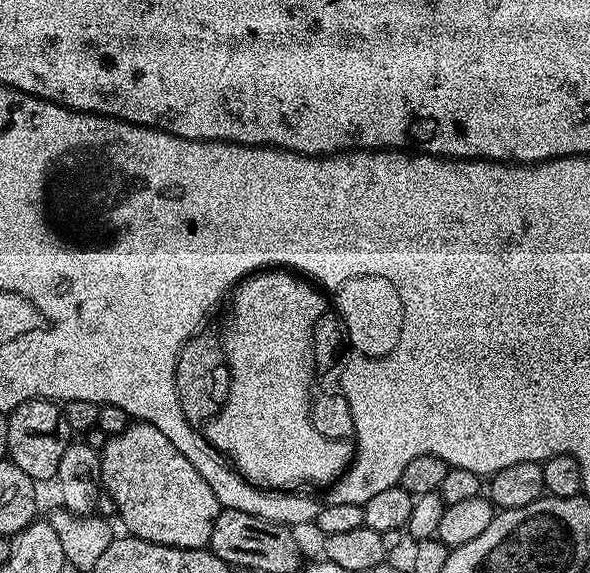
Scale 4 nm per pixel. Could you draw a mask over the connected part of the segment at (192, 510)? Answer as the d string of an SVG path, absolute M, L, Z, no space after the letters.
M136 422L120 437L110 438L100 452L100 482L106 494L114 499L118 517L132 536L141 540L177 548L204 548L211 539L212 523L221 511L216 495L210 490L189 459L151 424Z

